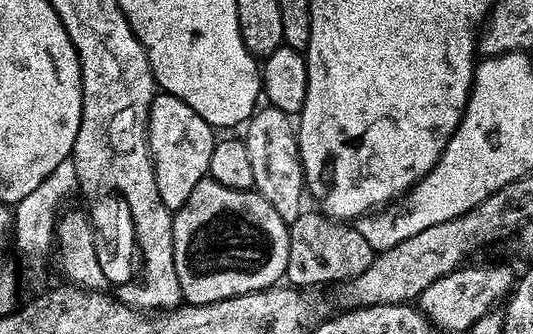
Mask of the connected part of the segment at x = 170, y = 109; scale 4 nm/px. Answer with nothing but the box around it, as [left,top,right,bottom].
[146,94,216,210]

